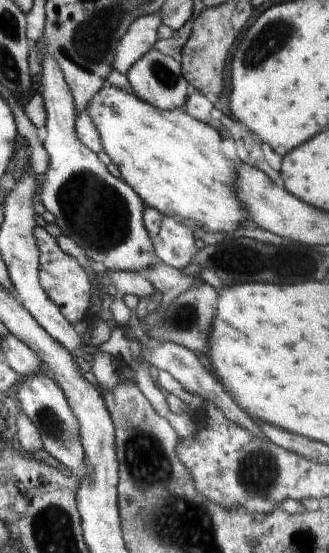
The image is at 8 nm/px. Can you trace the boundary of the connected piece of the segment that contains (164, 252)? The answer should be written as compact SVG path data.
M163 216L160 231L153 239L154 255L159 261L180 270L191 262L198 251L194 229Z

